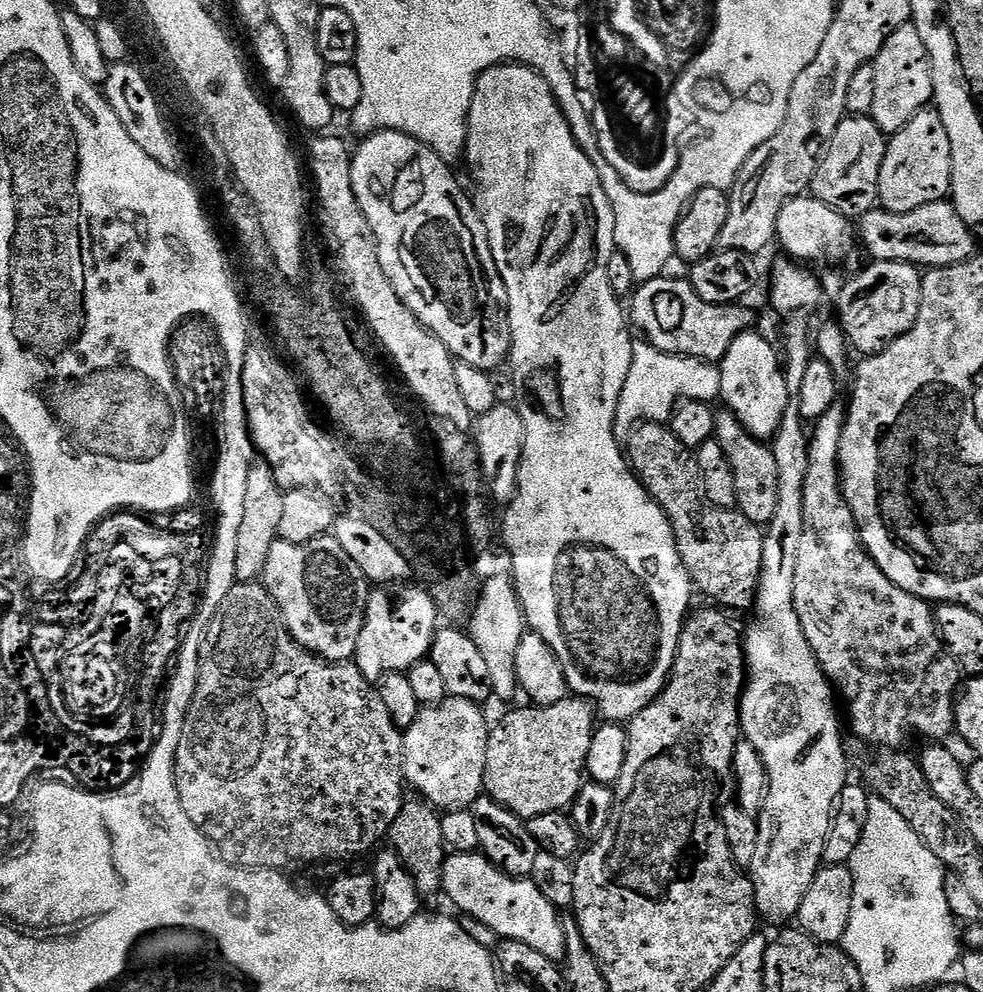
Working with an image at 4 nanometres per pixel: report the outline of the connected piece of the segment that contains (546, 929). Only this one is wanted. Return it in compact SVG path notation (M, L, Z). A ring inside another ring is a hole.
M479 851L452 852L444 864L442 892L452 899L458 911L465 912L482 927L492 932L508 932L504 933L507 939L521 940L553 962L563 961L566 938L561 913L538 890L535 880L503 872Z

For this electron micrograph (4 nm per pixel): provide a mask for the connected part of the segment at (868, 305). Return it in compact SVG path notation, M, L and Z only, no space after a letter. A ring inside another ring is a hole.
M875 259L869 263L853 278L853 289L845 290L844 297L840 300L840 317L838 317L838 323L844 329L844 335L847 336L849 345L855 351L857 348L861 357L876 355L886 345L894 343L899 336L911 330L920 313L920 303L922 302L922 290L919 288L922 272L915 264Z

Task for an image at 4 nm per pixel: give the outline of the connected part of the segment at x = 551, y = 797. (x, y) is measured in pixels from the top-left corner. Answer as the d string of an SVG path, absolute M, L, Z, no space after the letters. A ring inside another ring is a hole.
M569 698L562 702L554 702L554 706L527 706L528 708L516 708L513 712L508 712L500 721L491 725L488 734L488 745L486 746L486 774L484 775L484 787L487 795L495 800L497 804L504 805L508 811L521 820L527 822L533 820L536 816L542 814L550 814L551 812L563 812L571 809L572 804L576 801L577 794L586 783L586 765L588 763L588 755L590 754L590 742L592 741L592 733L598 727L598 716L594 711L593 705L583 698Z

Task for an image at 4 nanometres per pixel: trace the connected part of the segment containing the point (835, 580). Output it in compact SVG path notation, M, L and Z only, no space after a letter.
M837 406L821 418L815 421L814 431L808 441L808 465L806 466L806 486L802 494L802 514L804 515L804 529L802 530L802 542L798 546L798 566L794 570L794 594L792 600L796 603L796 612L802 618L812 615L812 620L824 631L826 639L832 643L832 648L820 648L819 659L823 661L822 667L825 676L834 685L835 691L842 699L848 703L848 720L852 723L852 732L860 740L865 740L868 744L880 744L881 749L896 750L907 736L912 736L917 732L920 736L925 736L928 742L947 741L948 735L953 735L956 722L956 703L958 700L958 689L961 687L962 669L951 654L945 654L944 641L940 635L940 630L936 625L936 613L933 605L926 600L920 600L917 596L911 596L906 590L902 590L874 562L874 558L864 547L863 540L860 539L860 530L856 526L856 519L852 516L852 508L844 500L842 491L842 481L838 471L838 449L842 442L844 430L844 420L846 412L843 407Z

